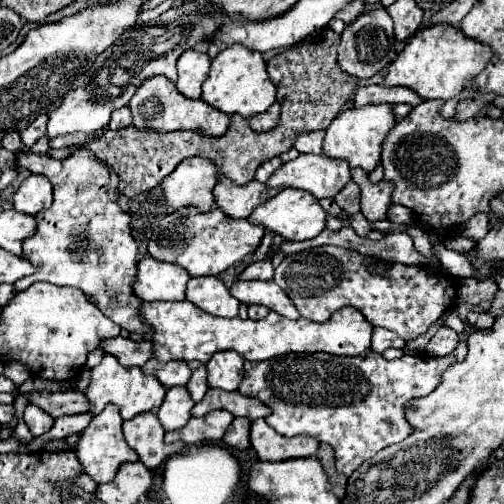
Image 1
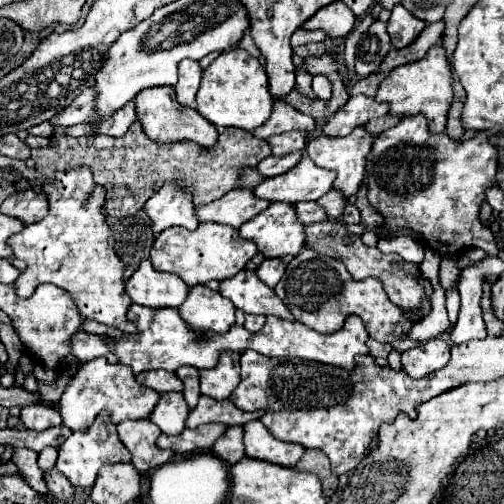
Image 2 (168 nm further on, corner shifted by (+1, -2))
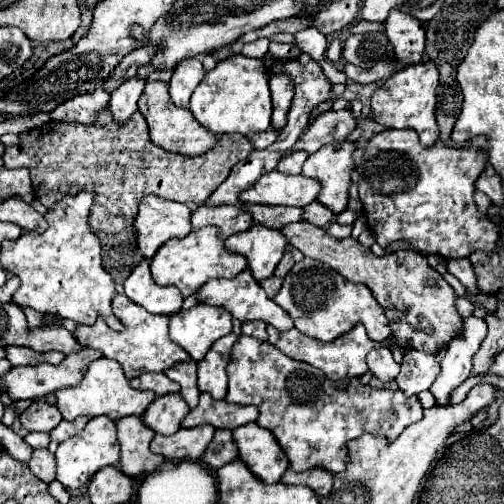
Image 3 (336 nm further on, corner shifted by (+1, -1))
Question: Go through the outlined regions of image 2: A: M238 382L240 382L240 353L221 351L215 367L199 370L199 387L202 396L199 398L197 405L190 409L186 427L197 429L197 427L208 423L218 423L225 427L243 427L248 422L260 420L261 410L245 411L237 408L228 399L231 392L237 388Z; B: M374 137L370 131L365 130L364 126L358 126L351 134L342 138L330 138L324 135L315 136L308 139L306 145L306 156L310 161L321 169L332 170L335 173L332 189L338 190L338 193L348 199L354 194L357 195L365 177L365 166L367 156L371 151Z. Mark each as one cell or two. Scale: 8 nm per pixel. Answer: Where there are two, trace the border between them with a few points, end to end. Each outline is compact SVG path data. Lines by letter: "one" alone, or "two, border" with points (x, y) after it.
A: two, border (202, 395), (208, 395), (215, 399), (227, 399)
B: one

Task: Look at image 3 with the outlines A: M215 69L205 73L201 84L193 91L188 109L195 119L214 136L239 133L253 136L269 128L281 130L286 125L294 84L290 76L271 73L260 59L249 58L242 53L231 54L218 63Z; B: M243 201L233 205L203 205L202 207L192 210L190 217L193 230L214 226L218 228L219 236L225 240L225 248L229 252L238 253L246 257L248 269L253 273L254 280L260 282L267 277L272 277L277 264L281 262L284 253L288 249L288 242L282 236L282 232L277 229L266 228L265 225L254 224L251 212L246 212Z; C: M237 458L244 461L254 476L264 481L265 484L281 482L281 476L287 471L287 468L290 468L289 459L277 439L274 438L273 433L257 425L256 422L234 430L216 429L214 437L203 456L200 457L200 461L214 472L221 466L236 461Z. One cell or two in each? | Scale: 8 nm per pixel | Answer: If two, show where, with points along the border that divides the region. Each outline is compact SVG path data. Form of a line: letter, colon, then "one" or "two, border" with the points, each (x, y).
A: two, border (271, 73), (268, 78), (268, 85), (271, 97), (270, 123), (272, 127)
B: two, border (253, 224), (245, 230), (233, 233), (223, 239)
C: two, border (233, 430), (232, 438), (238, 452), (238, 457)

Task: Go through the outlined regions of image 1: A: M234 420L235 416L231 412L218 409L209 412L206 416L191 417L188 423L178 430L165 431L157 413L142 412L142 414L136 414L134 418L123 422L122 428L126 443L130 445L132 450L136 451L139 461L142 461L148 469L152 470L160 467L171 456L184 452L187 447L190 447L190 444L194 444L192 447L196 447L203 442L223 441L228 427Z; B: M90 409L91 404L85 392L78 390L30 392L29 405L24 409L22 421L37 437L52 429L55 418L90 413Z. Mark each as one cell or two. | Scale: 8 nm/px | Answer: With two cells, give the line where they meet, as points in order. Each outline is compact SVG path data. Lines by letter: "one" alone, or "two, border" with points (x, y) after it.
A: two, border (165, 431), (163, 439), (167, 443), (179, 439), (187, 446)
B: two, border (29, 404), (33, 403), (39, 406), (54, 418)

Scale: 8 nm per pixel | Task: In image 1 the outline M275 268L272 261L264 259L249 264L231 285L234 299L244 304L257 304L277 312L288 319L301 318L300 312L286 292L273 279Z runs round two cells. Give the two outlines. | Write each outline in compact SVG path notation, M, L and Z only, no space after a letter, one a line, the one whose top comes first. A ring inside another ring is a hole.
M264 259L249 264L240 276L236 276L235 282L249 282L255 280L268 281L273 279L274 273L275 268L273 267L272 261Z
M274 279L249 282L234 281L229 289L234 299L244 304L265 306L270 311L277 312L278 315L292 320L301 318L300 312L294 306L290 297L286 295L286 292Z

